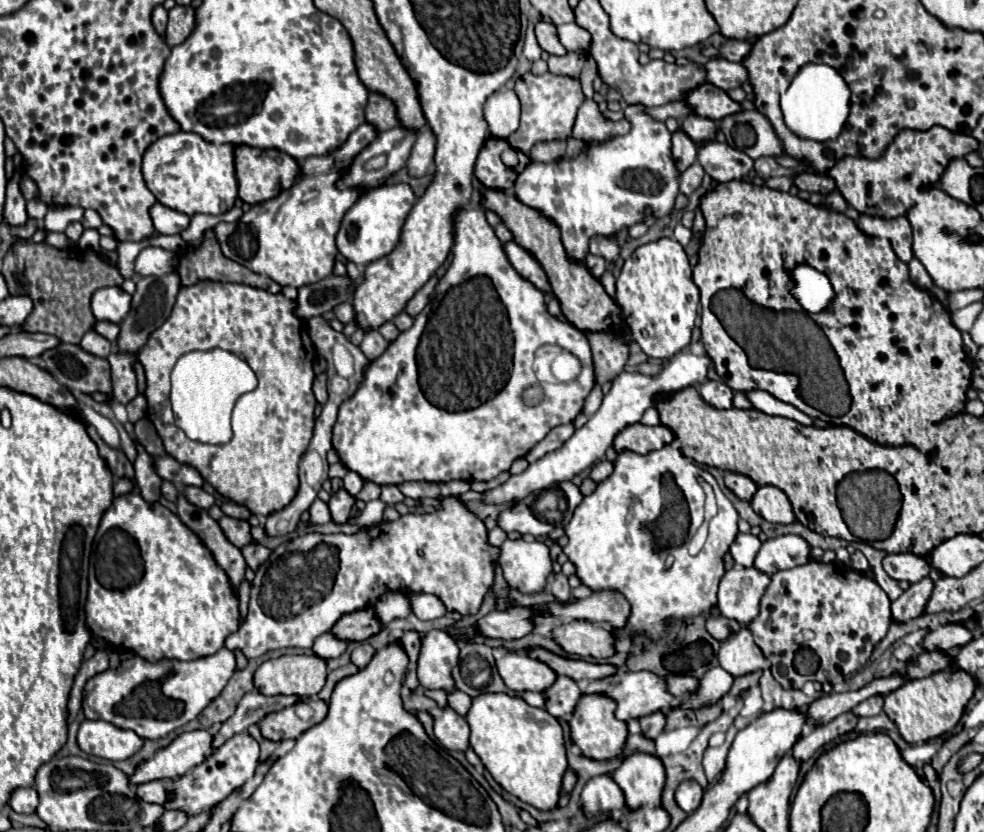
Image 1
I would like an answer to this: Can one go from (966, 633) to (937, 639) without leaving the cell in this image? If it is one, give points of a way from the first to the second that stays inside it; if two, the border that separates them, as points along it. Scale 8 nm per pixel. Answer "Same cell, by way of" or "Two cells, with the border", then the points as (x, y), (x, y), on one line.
Same cell, by way of (951, 636)

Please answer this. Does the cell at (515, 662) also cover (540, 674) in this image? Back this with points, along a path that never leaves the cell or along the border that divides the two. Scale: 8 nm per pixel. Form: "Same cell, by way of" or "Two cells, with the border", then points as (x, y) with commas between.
Same cell, by way of (529, 667)

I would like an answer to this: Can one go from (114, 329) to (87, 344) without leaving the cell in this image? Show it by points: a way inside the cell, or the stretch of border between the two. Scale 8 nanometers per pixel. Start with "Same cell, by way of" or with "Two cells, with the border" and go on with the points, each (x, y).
Two cells, with the border (94, 329), (96, 330), (96, 332), (98, 332), (98, 334), (101, 334), (102, 336), (104, 336), (104, 338), (107, 338), (111, 343), (115, 345)

